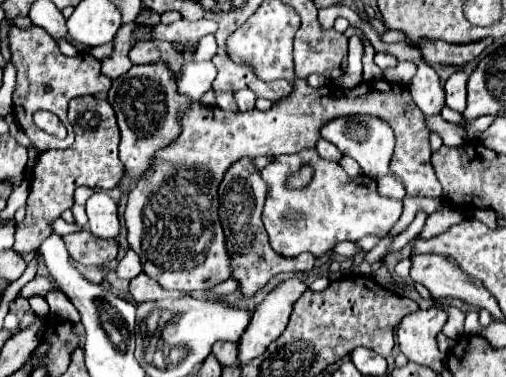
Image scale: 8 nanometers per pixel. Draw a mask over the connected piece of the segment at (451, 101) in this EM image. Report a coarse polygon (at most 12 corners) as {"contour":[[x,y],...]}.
{"contour":[[455,71],[445,83],[445,103],[463,113],[467,73]]}

